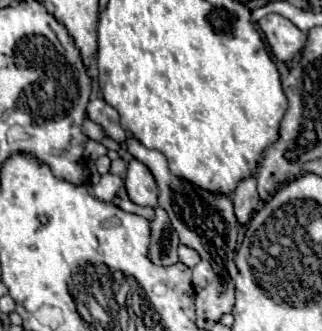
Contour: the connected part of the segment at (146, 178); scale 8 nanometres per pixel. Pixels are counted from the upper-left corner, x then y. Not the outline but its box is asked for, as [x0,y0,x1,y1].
[126,159,158,207]

